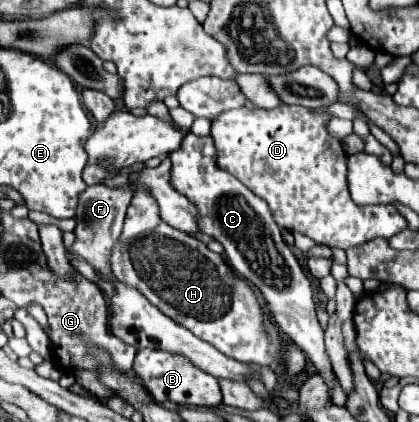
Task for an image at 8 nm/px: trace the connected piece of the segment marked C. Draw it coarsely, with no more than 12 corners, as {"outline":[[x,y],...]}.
{"outline":[[184,135],[172,185],[262,291],[280,331],[336,375],[312,287],[266,201]]}

